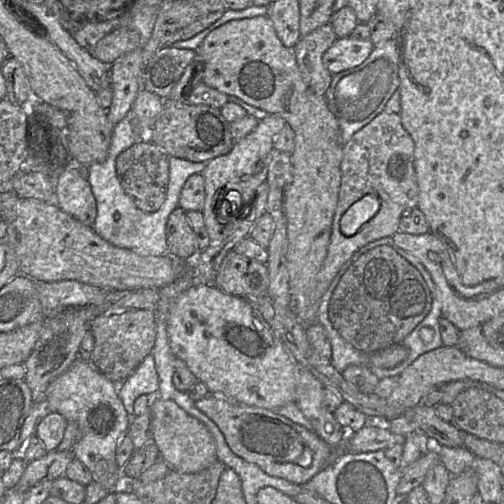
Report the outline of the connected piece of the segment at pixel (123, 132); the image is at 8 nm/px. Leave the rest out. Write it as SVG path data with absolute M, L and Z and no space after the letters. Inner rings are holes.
M131 111L129 116L124 117L117 124L114 125L110 146L107 158L102 163L94 163L87 167L88 169L88 182L91 185L93 195L96 200L97 216L92 226L93 230L100 237L111 243L112 245L125 248L133 251L140 256L164 256L168 255L165 228L168 217L172 211L179 207L179 197L183 185L186 180L194 174L201 174L207 162L191 162L177 157L169 157L169 183L167 188L167 195L163 205L154 213L145 213L139 210L131 198L125 193L121 182L116 173L116 159L118 155L124 150L131 147L137 140L137 135L134 132L134 124L131 119Z

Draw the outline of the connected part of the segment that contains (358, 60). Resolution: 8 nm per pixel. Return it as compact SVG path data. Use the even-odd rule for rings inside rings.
M337 38L323 54L323 63L332 74L360 65L369 56L374 45L370 39Z

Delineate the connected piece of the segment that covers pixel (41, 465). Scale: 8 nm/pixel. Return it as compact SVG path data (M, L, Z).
M72 450L47 452L39 459L27 462L25 470L13 487L21 492L26 492L37 483L65 476L65 471L70 462L75 458Z

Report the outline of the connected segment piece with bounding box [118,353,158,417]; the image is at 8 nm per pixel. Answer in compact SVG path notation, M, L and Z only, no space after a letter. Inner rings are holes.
M150 353L134 372L118 385L118 393L127 413L134 415L134 401L140 395L156 396L158 391L158 375L155 369L155 361Z

